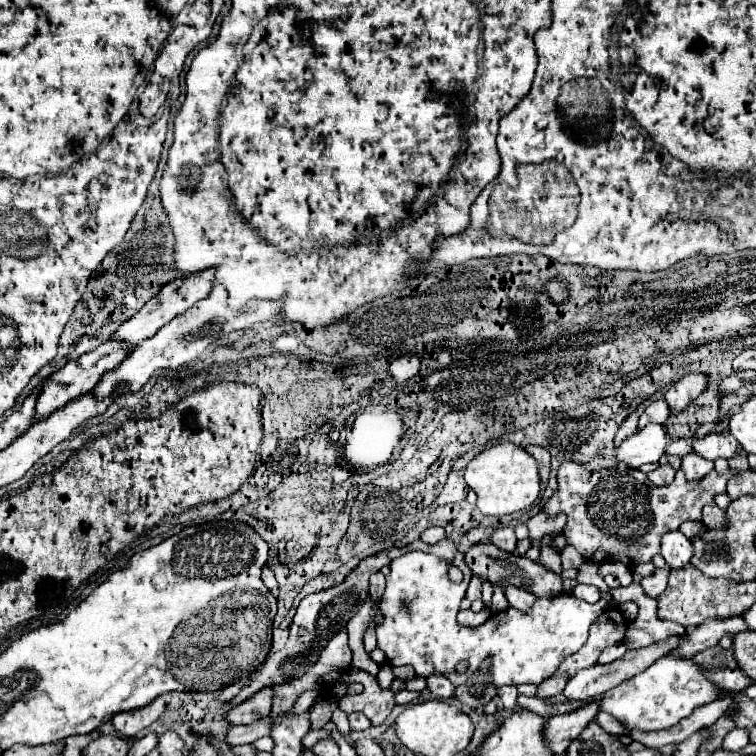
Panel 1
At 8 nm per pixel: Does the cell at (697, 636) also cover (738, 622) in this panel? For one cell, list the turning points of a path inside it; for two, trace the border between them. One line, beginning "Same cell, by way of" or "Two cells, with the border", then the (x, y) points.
Same cell, by way of (717, 627)

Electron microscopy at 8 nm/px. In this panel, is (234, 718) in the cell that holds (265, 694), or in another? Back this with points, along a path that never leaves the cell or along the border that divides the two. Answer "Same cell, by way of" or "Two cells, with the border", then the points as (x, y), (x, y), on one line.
Same cell, by way of (248, 707)

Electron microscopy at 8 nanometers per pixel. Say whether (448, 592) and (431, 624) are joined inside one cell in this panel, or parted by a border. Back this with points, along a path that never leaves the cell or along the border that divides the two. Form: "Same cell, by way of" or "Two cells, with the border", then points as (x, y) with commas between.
Same cell, by way of (438, 605)

